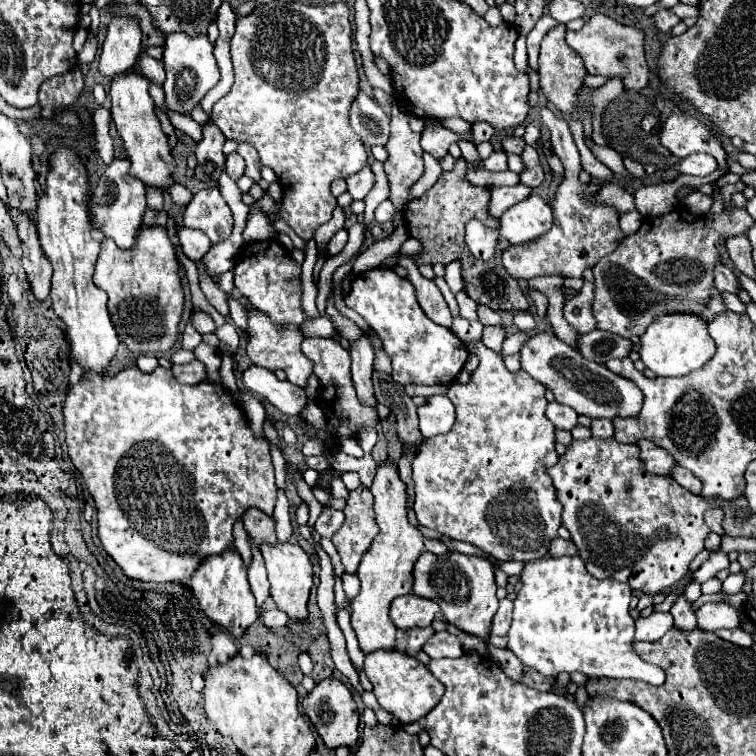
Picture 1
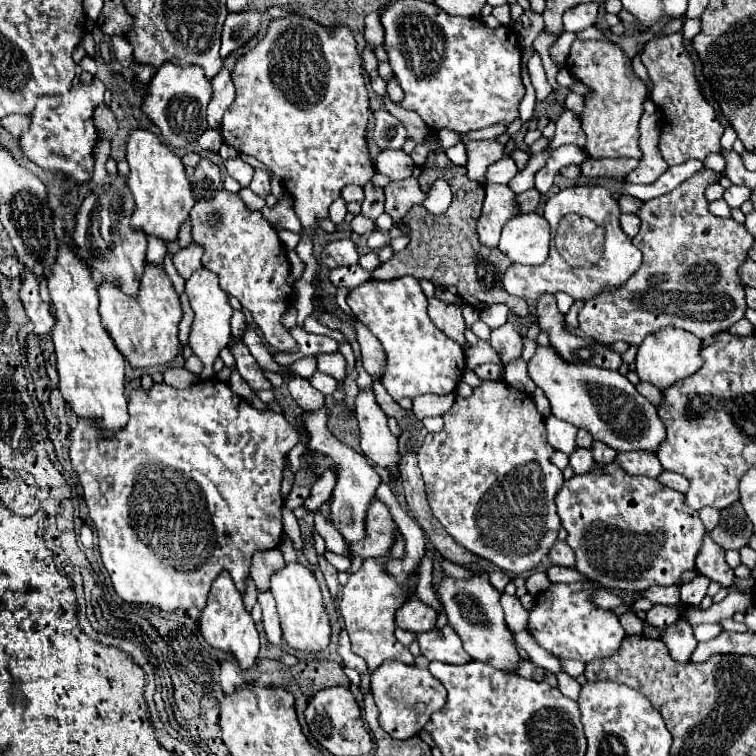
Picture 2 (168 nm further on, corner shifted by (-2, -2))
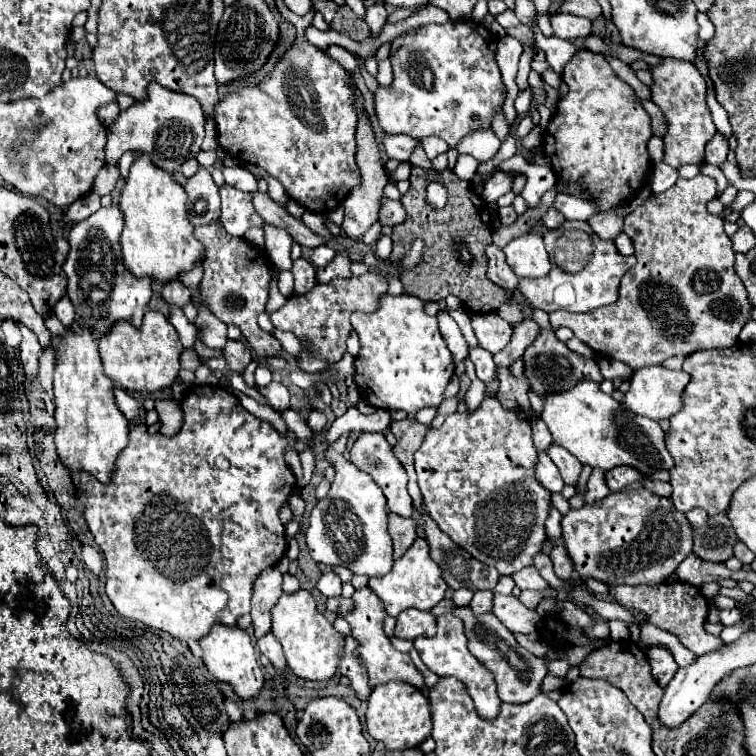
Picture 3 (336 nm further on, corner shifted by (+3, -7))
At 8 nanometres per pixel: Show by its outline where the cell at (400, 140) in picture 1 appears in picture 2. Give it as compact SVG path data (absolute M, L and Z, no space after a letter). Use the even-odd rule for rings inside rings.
M414 176L390 182L384 188L384 194L386 194L386 212L396 220L406 216L414 204L424 202L424 192L420 190L418 178Z

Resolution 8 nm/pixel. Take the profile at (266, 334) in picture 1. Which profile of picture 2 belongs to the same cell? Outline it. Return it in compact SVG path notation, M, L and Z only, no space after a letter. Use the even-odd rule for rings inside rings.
M292 376L288 382L288 390L302 410L316 410L324 406L324 396L310 384L310 380L302 376Z

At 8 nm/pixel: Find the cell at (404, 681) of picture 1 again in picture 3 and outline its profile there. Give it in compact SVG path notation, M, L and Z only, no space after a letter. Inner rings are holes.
M385 683L369 695L367 707L367 731L375 741L381 741L389 751L419 747L431 735L431 711L429 699L419 695L409 683Z

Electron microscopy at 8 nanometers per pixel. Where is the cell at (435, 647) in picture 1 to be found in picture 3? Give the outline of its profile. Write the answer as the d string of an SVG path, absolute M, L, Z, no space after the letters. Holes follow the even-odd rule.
M445 613L437 617L437 635L435 637L421 637L415 639L415 649L421 655L421 661L425 663L425 667L433 673L437 673L439 677L455 677L459 679L467 693L473 699L475 711L481 719L495 719L495 715L499 715L499 707L501 707L501 699L497 695L497 683L493 679L493 673L487 671L487 667L483 667L483 663L479 663L477 657L473 657L467 649L467 637L465 637L465 629L463 629L463 621L459 617L455 617L453 613Z

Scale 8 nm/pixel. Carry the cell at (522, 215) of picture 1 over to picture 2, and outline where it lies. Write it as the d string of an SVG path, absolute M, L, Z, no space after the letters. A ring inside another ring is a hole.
M530 212L508 220L502 228L498 248L518 264L538 266L548 258L550 224L544 216Z

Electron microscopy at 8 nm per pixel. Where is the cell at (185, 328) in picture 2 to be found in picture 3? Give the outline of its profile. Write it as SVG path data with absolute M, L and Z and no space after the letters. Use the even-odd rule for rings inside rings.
M185 349L183 355L181 355L181 367L183 369L189 369L189 371L195 371L199 367L199 357L193 349Z

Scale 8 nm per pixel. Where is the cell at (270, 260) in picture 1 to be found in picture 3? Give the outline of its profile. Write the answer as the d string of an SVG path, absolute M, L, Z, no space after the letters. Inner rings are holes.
M221 223L195 227L195 237L207 251L207 263L203 263L203 279L199 289L209 311L223 323L239 327L257 357L267 359L279 355L281 343L257 325L257 315L265 311L269 297L269 261L265 251L251 247L245 239L233 239L231 235L227 237Z

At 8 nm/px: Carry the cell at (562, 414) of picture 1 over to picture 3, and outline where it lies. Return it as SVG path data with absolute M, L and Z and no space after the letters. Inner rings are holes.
M553 443L553 447L549 447L547 453L551 455L553 463L557 465L557 469L559 469L565 485L573 485L575 487L577 481L579 481L579 475L581 475L583 465L575 457L571 457L571 453L563 451L563 447L559 447L555 443Z

